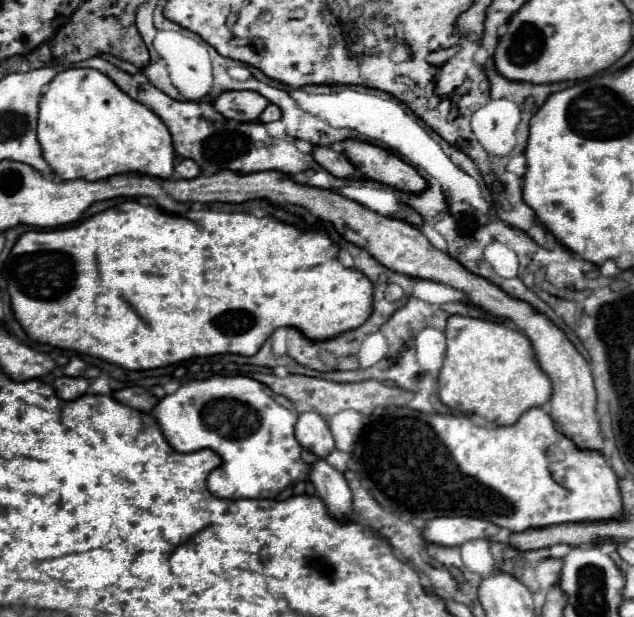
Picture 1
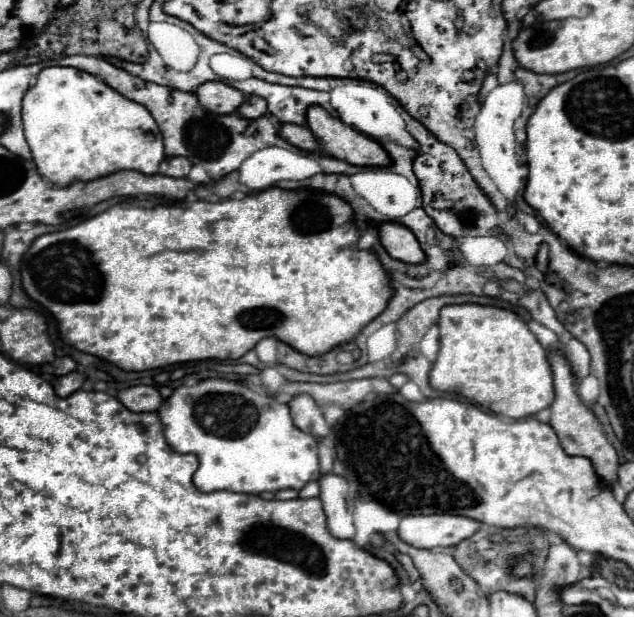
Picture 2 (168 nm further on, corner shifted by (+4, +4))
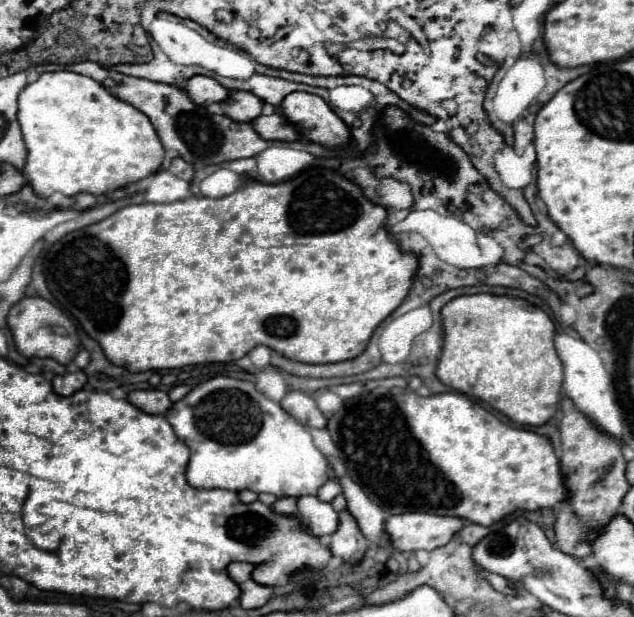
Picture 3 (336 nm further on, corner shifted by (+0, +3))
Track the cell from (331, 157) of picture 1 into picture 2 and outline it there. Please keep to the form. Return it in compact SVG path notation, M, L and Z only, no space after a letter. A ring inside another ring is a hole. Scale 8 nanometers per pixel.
M282 123L278 127L278 135L282 139L286 139L290 145L302 149L302 151L314 151L318 149L318 141L314 139L314 135L310 133L308 127L304 125L294 125L294 123Z

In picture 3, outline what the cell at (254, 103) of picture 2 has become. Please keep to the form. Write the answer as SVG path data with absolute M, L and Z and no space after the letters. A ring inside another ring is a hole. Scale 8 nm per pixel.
M232 92L220 106L236 122L252 122L262 114L262 100L252 92Z

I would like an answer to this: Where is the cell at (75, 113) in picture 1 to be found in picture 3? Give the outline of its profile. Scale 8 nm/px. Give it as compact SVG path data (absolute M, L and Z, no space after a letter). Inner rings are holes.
M44 72L34 84L28 84L18 96L18 122L28 148L24 172L32 190L42 198L52 192L62 192L66 196L76 196L78 192L108 194L154 174L164 160L164 146L150 118L132 104L112 96L96 80L76 72Z

